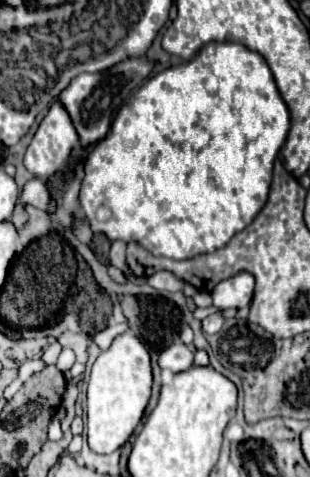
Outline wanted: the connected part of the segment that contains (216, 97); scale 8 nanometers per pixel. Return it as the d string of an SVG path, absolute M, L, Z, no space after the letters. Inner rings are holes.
M208 43L192 61L184 65L170 67L158 75L154 75L148 83L144 83L124 107L118 109L112 127L108 135L94 145L94 149L86 155L84 159L84 177L82 177L82 187L80 187L80 211L84 219L88 221L92 233L102 233L110 241L124 241L124 243L138 243L146 251L158 257L168 257L168 259L192 259L194 255L210 253L216 251L218 247L224 247L238 231L246 229L252 221L254 215L266 205L268 191L270 191L270 179L272 179L272 167L278 151L282 149L286 135L290 131L290 113L284 103L284 99L278 93L278 87L274 83L272 71L266 63L266 59L250 49L246 49L240 43ZM100 211L106 211L106 215L100 215Z

